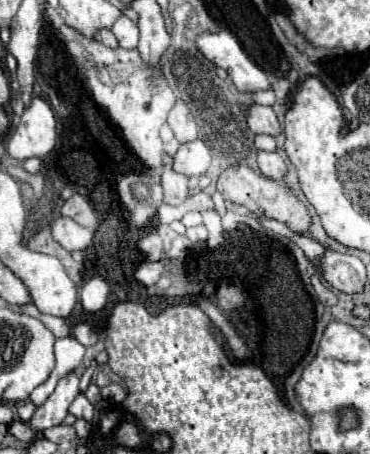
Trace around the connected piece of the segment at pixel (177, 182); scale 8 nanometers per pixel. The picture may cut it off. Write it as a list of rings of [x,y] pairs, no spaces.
[[[164,154],[164,172],[162,172],[162,188],[164,188],[164,202],[166,204],[182,204],[188,196],[188,176],[178,174],[172,168],[172,156]]]

